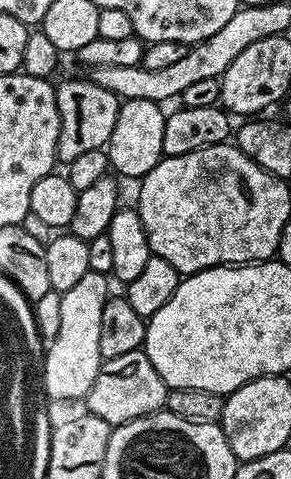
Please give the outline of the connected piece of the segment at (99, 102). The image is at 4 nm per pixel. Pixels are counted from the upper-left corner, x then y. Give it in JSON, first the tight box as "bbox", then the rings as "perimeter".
{"bbox":[56,79,121,163],"perimeter":[[[91,79],[85,81],[65,81],[56,86],[57,106],[59,107],[59,143],[57,144],[58,162],[68,163],[79,159],[86,151],[105,149],[111,139],[111,131],[115,131],[115,119],[119,115],[121,101],[107,87],[99,87]]]}

